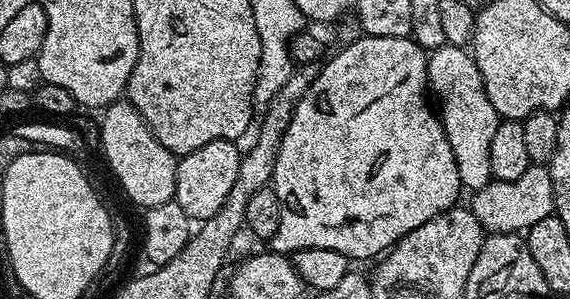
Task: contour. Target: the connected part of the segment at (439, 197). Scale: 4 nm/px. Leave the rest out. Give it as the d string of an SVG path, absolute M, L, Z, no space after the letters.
M363 35L357 41L352 41L351 44L338 50L329 62L326 60L318 68L317 78L311 83L307 95L299 99L277 152L271 187L279 195L281 218L279 231L275 231L275 235L267 241L268 248L274 253L292 255L300 249L327 247L331 251L339 251L344 257L354 262L365 261L368 257L377 259L392 249L400 237L415 231L415 227L423 227L423 223L435 219L435 215L446 213L447 210L454 208L458 204L457 196L463 193L459 167L455 167L455 154L451 151L451 143L447 143L447 135L441 126L440 116L431 104L429 59L426 50L422 49L412 36L370 37L368 35Z

